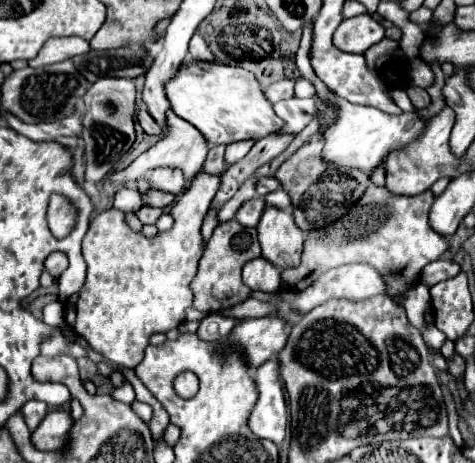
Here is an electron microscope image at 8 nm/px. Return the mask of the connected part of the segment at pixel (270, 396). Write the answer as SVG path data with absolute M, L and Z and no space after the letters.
M273 358L255 368L255 380L259 400L249 416L249 428L255 430L255 436L281 444L289 424L289 414L279 382L279 360Z

